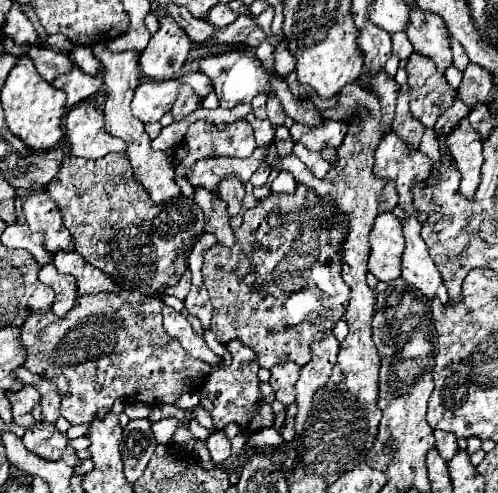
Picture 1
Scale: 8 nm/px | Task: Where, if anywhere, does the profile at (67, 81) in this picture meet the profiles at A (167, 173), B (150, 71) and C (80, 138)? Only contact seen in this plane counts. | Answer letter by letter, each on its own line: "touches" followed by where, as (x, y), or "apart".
A: touches (102, 82)
B: apart
C: touches (75, 105)

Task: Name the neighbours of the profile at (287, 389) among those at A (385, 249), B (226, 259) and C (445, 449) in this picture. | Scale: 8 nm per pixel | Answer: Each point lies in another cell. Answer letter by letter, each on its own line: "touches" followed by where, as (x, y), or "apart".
A: apart
B: touches (287, 361)
C: apart

